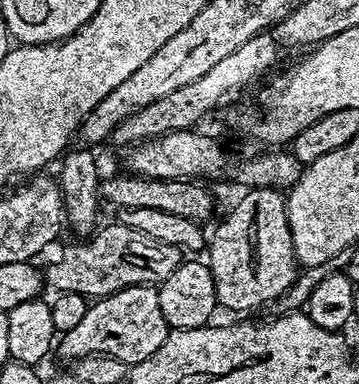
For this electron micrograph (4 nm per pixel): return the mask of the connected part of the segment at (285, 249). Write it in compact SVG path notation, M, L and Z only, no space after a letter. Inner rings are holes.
M252 188L245 194L248 195L229 212L228 219L213 234L211 231L206 246L206 265L214 276L217 303L228 310L256 310L263 302L271 303L291 288L298 273L285 195L276 188Z

